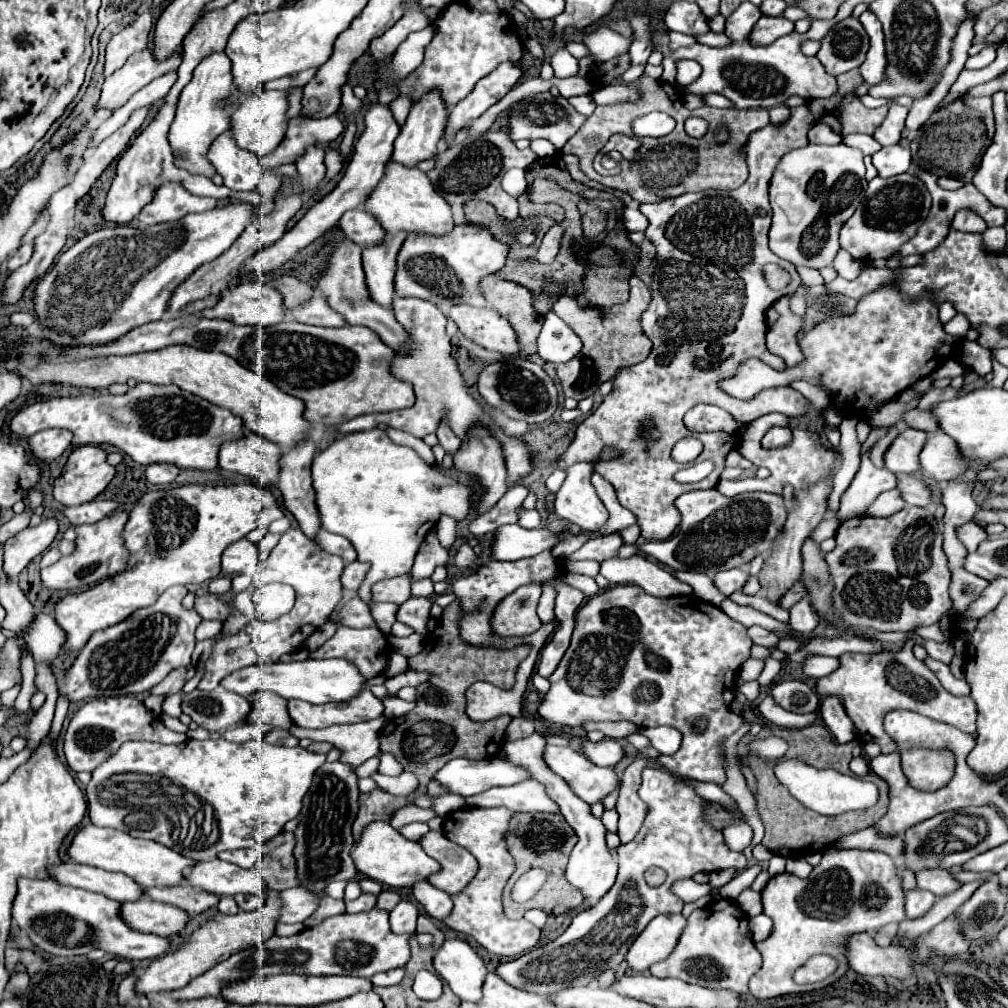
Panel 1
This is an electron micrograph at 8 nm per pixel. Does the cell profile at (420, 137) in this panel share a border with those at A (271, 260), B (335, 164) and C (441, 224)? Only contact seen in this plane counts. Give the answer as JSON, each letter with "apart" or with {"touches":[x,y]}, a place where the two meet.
{"A":{"touches":[395,141]},"B":"apart","C":{"touches":[401,163]}}

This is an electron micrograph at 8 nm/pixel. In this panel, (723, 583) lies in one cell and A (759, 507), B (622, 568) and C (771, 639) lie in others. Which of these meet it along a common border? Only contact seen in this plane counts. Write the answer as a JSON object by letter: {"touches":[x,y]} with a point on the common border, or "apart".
{"A":{"touches":[728,569]},"B":"apart","C":"apart"}

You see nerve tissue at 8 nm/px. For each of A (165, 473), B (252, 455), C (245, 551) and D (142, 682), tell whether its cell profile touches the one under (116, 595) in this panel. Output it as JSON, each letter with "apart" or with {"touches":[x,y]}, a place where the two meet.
{"A":{"touches":[163,486]},"B":{"touches":[259,483]},"C":{"touches":[227,547]},"D":{"touches":[132,613]}}

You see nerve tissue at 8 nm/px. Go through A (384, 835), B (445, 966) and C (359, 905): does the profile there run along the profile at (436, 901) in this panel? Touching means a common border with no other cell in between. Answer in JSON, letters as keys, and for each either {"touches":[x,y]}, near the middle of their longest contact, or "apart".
{"A":{"touches":[417,881]},"B":"apart","C":"apart"}

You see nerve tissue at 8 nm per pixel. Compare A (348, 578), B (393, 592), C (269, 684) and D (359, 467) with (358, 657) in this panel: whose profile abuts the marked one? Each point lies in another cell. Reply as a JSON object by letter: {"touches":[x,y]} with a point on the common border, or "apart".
{"A":"apart","B":"apart","C":{"touches":[342,659]},"D":{"touches":[380,630]}}

